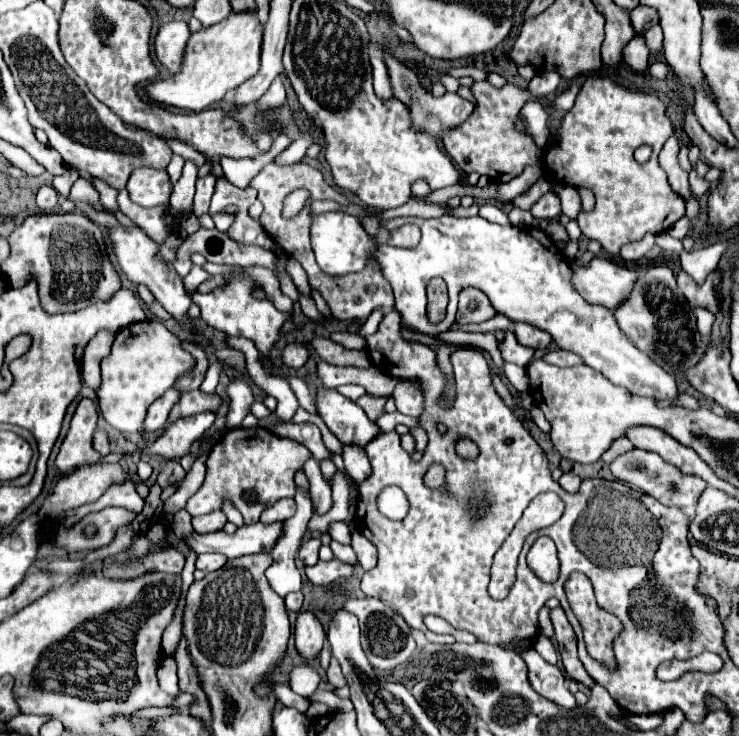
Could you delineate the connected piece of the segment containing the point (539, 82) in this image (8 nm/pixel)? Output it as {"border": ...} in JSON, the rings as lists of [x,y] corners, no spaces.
{"border":[[[549,70],[535,74],[535,78],[529,82],[529,90],[521,90],[513,84],[505,84],[503,88],[493,88],[489,82],[475,82],[471,90],[477,98],[477,108],[459,128],[445,132],[443,136],[445,150],[465,174],[477,172],[481,176],[489,176],[489,180],[493,182],[513,180],[523,172],[527,164],[533,166],[537,162],[541,166],[543,152],[535,146],[531,138],[519,134],[513,122],[527,100],[551,96],[559,88],[559,82],[561,78],[557,76],[557,72],[549,72]]]}

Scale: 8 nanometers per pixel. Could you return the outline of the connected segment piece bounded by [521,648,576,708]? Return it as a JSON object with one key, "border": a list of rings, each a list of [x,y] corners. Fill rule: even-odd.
{"border":[[[533,648],[521,652],[521,658],[529,670],[529,682],[543,698],[559,704],[561,708],[575,708],[576,700],[565,686],[565,678],[557,666],[547,664]]]}

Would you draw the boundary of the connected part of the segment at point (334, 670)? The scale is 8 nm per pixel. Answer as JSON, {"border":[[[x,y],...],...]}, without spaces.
{"border":[[[332,657],[330,661],[330,665],[327,669],[327,678],[328,681],[335,687],[335,688],[342,688],[347,684],[346,678],[344,677],[341,667],[334,657]]]}

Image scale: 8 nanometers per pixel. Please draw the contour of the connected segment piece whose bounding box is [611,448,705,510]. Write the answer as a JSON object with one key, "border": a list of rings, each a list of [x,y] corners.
{"border":[[[639,448],[615,458],[611,462],[611,472],[613,472],[615,480],[627,482],[635,490],[641,490],[641,492],[657,498],[665,506],[677,506],[683,510],[695,508],[697,496],[705,490],[705,480],[701,480],[697,476],[685,476],[681,470],[673,468],[671,464],[665,464],[661,460],[661,456],[657,456],[655,452],[647,452],[647,450],[639,450]]]}

